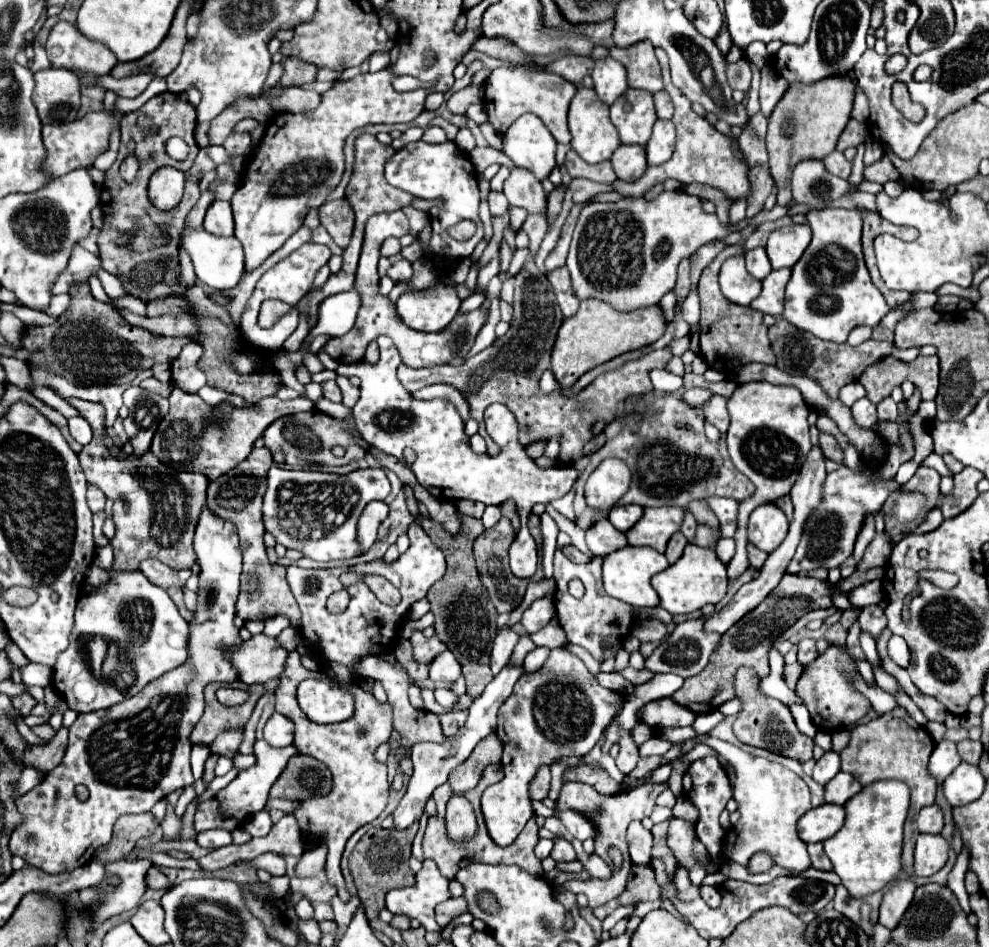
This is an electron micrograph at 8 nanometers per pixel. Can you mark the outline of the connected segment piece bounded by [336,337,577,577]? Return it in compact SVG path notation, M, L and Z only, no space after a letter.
M379 337L379 361L377 363L343 364L336 370L337 375L359 377L361 397L353 407L355 425L361 437L387 455L403 459L403 451L409 447L415 451L415 461L409 465L417 481L431 489L441 489L447 499L471 499L485 505L501 505L507 499L517 503L521 527L509 548L509 564L515 577L531 577L537 569L537 545L527 529L527 517L535 503L549 503L565 495L577 479L573 465L555 465L541 469L519 445L519 426L515 415L505 405L491 405L485 411L485 427L491 439L500 447L497 457L477 455L469 447L469 439L463 433L463 421L457 409L445 399L413 401L409 391L399 383L395 371L401 363L399 351L389 337Z

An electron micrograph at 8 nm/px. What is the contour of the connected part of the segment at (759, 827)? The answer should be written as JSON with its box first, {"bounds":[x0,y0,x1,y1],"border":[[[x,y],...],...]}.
{"bounds":[701,737,811,873],"border":[[[708,737],[704,738],[701,743],[717,749],[717,753],[729,763],[729,767],[733,767],[735,777],[737,777],[733,799],[739,805],[741,819],[733,825],[733,829],[727,831],[727,837],[725,837],[727,849],[731,845],[731,861],[739,865],[747,865],[753,853],[767,851],[771,853],[773,861],[781,867],[793,869],[795,873],[809,869],[811,859],[807,853],[807,845],[797,835],[799,817],[811,809],[811,795],[809,795],[809,787],[805,785],[805,781],[797,777],[793,771],[789,771],[787,767],[783,767],[781,763],[755,757],[721,739]]]}

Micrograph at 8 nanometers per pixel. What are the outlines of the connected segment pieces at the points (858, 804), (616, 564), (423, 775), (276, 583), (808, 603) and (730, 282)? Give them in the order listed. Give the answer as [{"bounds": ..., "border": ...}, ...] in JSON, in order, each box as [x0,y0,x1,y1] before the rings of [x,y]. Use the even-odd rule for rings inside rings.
[{"bounds":[823,781,909,899],"border":[[[875,781],[865,785],[859,795],[851,797],[843,807],[847,813],[845,825],[831,839],[823,841],[823,845],[835,873],[841,877],[851,897],[863,899],[895,881],[901,871],[901,843],[909,809],[909,789],[903,781]]]},{"bounds":[603,547,667,607],"border":[[[623,547],[615,553],[609,553],[603,559],[603,585],[607,589],[607,593],[615,599],[621,599],[633,607],[655,607],[659,605],[659,595],[657,591],[649,585],[651,577],[655,573],[661,573],[663,569],[667,569],[667,559],[663,553],[651,549],[651,547]]]},{"bounds":[393,667,523,829],"border":[[[503,667],[499,675],[493,677],[493,681],[485,687],[485,691],[473,699],[471,707],[469,707],[469,717],[467,717],[467,723],[455,733],[455,735],[449,735],[445,737],[443,745],[439,743],[415,743],[411,747],[411,759],[413,759],[413,775],[409,779],[409,787],[407,787],[407,793],[405,797],[401,799],[399,807],[395,809],[393,817],[395,817],[395,829],[405,829],[409,827],[411,823],[419,821],[423,809],[425,809],[425,803],[427,799],[431,797],[433,789],[441,783],[447,781],[447,775],[451,773],[451,769],[455,769],[455,765],[461,765],[463,759],[467,759],[467,755],[471,755],[471,751],[475,749],[475,745],[487,737],[489,733],[495,731],[497,727],[497,711],[501,707],[501,703],[511,695],[513,691],[513,685],[517,683],[517,679],[521,677],[523,669],[521,667]]]},{"bounds":[207,447,301,629],"border":[[[255,447],[253,453],[241,461],[235,469],[231,469],[227,475],[215,479],[209,483],[207,489],[207,507],[219,515],[225,521],[235,523],[241,539],[241,551],[243,551],[243,573],[241,573],[241,593],[237,601],[237,615],[245,621],[251,619],[271,619],[277,615],[285,615],[295,629],[301,625],[301,613],[295,605],[293,593],[285,579],[285,569],[279,565],[271,565],[265,555],[265,543],[263,543],[263,495],[267,491],[267,471],[273,465],[271,451],[267,447]]]},{"bounds":[673,575,831,715],"border":[[[783,575],[783,579],[779,581],[779,585],[775,587],[773,593],[785,593],[789,597],[769,595],[765,603],[761,603],[759,607],[755,607],[755,611],[741,617],[725,635],[721,635],[719,649],[715,649],[715,653],[711,655],[707,669],[703,669],[703,673],[697,673],[695,677],[685,679],[683,687],[673,693],[673,699],[679,705],[685,705],[687,709],[691,709],[697,715],[715,711],[725,701],[735,697],[735,673],[739,667],[747,667],[747,669],[755,671],[755,675],[759,679],[767,677],[769,675],[771,643],[807,611],[831,607],[831,595],[827,591],[827,585],[823,581],[807,577],[807,575],[803,575],[803,577],[801,575]],[[797,593],[821,593],[821,597],[811,599],[811,597],[803,597]]]},{"bounds":[719,255,761,305],"border":[[[743,255],[729,257],[721,265],[719,285],[723,295],[737,305],[749,305],[761,293],[761,281],[749,275]]]}]

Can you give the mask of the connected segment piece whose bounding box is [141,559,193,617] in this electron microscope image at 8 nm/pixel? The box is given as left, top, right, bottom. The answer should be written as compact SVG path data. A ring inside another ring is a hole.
M147 559L147 561L141 563L141 573L143 573L153 585L163 587L163 589L171 595L171 599L175 601L175 605L177 605L177 609L179 609L179 613L181 613L183 617L193 617L193 611L189 611L189 609L185 607L183 591L181 591L181 587L185 585L185 581L191 577L191 571L175 571L175 569L167 567L167 565L163 565L163 563L157 561L157 559Z

